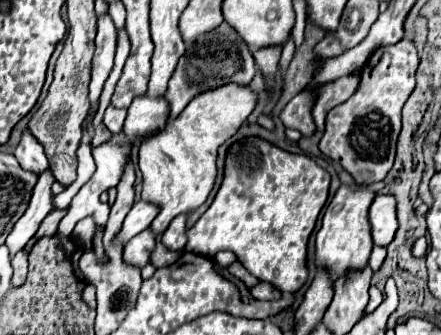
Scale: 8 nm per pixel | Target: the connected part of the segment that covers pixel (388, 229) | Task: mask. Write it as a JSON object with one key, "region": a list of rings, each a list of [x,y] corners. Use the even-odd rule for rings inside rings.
{"region":[[[378,194],[370,206],[372,238],[376,246],[388,246],[398,228],[396,222],[396,198],[390,194]]]}

